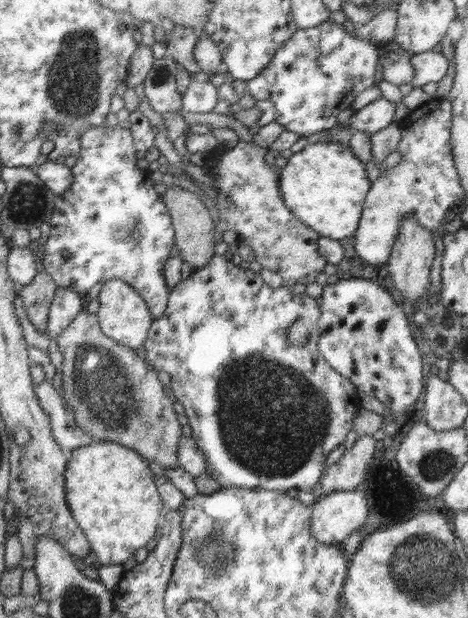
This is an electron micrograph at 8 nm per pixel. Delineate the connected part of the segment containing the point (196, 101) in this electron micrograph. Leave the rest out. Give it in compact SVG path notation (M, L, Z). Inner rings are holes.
M193 79L182 96L182 109L194 114L208 114L219 100L218 89L210 81Z

